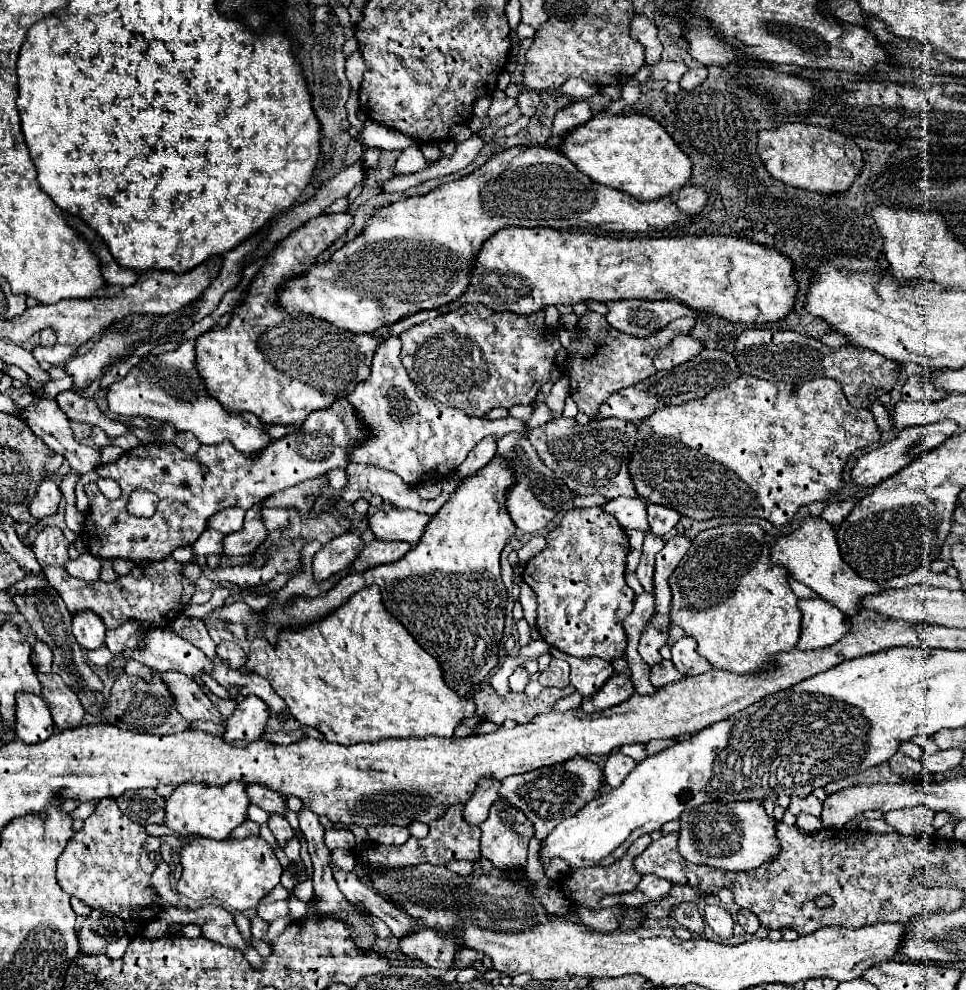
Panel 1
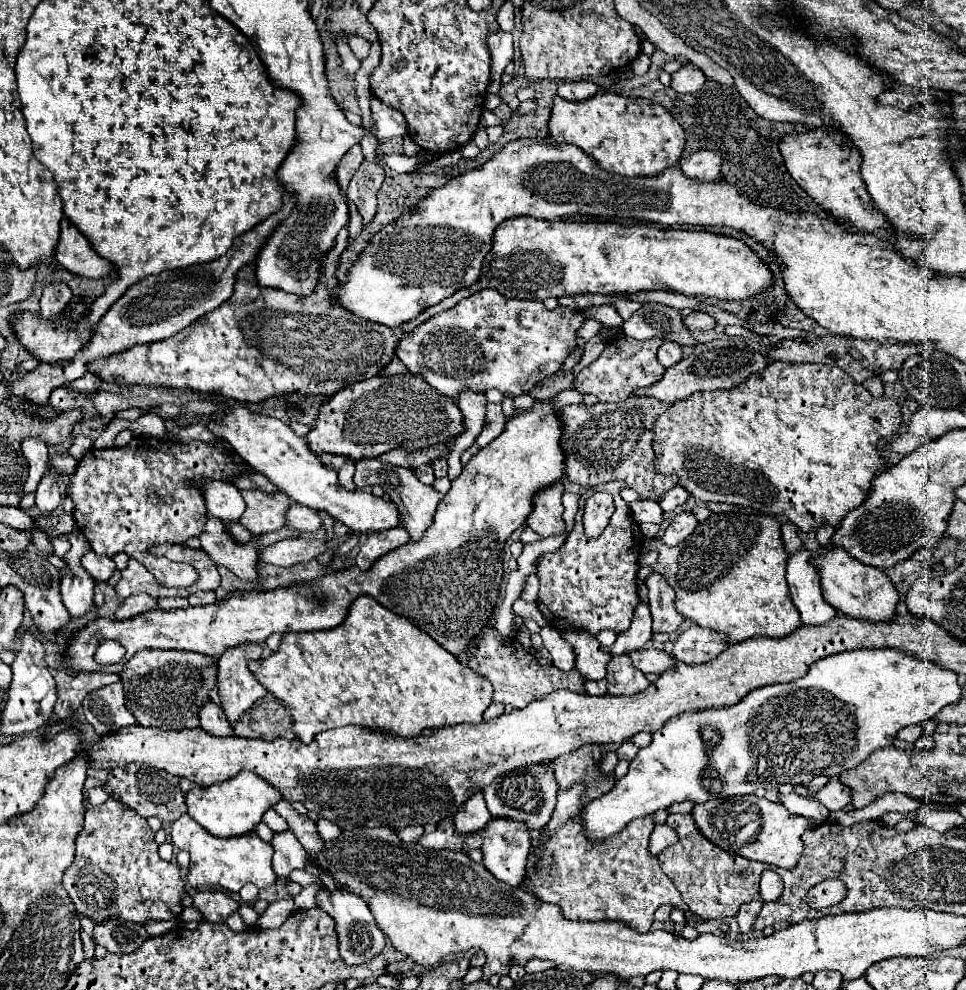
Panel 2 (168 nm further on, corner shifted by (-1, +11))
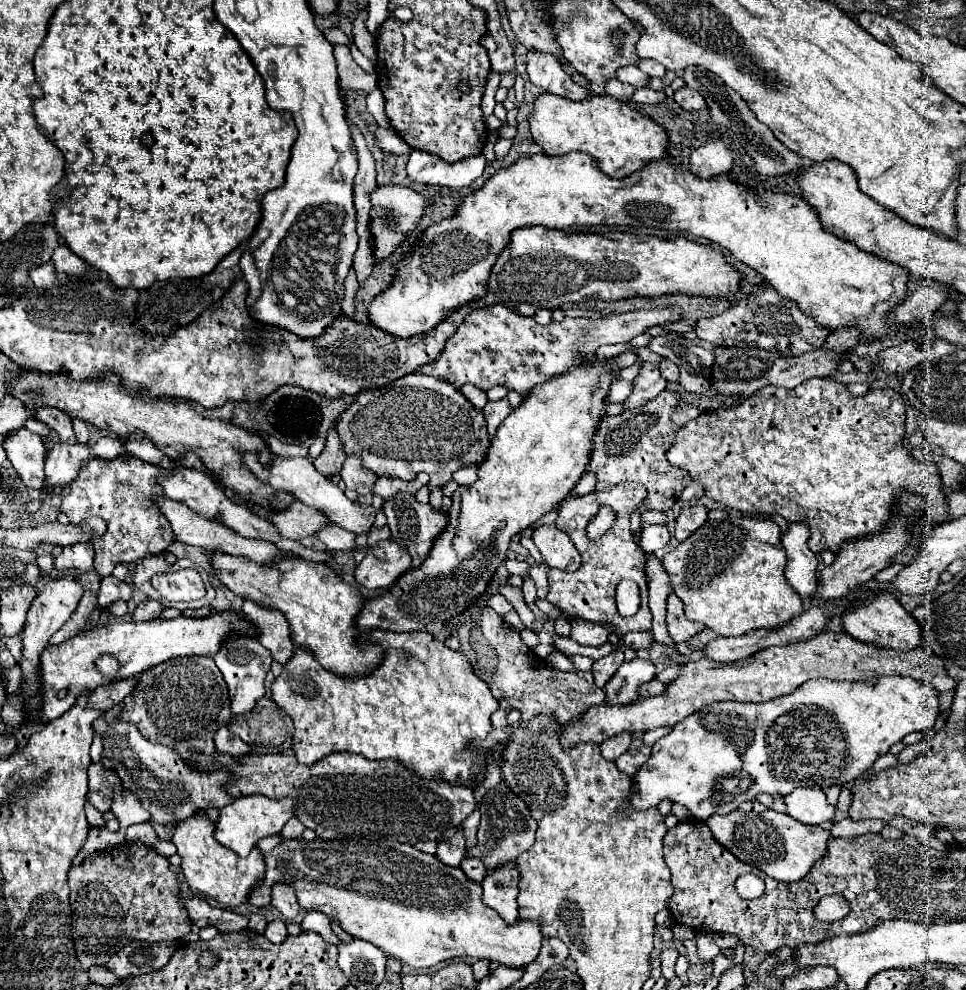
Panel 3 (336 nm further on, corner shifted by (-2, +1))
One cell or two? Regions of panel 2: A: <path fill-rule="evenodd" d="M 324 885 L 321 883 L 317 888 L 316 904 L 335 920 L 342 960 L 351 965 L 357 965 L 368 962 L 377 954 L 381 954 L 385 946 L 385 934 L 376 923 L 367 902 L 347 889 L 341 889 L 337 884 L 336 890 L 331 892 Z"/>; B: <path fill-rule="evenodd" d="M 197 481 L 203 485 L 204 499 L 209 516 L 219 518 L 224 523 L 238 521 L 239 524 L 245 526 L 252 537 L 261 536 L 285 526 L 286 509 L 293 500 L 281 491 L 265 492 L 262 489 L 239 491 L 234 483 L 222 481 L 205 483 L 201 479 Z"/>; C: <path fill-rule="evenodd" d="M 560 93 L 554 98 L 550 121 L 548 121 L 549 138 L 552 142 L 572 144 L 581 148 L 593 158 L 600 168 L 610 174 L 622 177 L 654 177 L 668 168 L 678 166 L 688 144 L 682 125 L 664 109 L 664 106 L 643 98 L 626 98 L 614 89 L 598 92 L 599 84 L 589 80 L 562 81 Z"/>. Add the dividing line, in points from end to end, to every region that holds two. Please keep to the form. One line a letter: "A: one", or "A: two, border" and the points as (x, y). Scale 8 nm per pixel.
A: one
B: two, border (241, 491), (240, 495), (243, 499), (244, 508), (237, 520)
C: two, border (598, 92), (586, 99), (574, 102), (565, 100), (559, 93)

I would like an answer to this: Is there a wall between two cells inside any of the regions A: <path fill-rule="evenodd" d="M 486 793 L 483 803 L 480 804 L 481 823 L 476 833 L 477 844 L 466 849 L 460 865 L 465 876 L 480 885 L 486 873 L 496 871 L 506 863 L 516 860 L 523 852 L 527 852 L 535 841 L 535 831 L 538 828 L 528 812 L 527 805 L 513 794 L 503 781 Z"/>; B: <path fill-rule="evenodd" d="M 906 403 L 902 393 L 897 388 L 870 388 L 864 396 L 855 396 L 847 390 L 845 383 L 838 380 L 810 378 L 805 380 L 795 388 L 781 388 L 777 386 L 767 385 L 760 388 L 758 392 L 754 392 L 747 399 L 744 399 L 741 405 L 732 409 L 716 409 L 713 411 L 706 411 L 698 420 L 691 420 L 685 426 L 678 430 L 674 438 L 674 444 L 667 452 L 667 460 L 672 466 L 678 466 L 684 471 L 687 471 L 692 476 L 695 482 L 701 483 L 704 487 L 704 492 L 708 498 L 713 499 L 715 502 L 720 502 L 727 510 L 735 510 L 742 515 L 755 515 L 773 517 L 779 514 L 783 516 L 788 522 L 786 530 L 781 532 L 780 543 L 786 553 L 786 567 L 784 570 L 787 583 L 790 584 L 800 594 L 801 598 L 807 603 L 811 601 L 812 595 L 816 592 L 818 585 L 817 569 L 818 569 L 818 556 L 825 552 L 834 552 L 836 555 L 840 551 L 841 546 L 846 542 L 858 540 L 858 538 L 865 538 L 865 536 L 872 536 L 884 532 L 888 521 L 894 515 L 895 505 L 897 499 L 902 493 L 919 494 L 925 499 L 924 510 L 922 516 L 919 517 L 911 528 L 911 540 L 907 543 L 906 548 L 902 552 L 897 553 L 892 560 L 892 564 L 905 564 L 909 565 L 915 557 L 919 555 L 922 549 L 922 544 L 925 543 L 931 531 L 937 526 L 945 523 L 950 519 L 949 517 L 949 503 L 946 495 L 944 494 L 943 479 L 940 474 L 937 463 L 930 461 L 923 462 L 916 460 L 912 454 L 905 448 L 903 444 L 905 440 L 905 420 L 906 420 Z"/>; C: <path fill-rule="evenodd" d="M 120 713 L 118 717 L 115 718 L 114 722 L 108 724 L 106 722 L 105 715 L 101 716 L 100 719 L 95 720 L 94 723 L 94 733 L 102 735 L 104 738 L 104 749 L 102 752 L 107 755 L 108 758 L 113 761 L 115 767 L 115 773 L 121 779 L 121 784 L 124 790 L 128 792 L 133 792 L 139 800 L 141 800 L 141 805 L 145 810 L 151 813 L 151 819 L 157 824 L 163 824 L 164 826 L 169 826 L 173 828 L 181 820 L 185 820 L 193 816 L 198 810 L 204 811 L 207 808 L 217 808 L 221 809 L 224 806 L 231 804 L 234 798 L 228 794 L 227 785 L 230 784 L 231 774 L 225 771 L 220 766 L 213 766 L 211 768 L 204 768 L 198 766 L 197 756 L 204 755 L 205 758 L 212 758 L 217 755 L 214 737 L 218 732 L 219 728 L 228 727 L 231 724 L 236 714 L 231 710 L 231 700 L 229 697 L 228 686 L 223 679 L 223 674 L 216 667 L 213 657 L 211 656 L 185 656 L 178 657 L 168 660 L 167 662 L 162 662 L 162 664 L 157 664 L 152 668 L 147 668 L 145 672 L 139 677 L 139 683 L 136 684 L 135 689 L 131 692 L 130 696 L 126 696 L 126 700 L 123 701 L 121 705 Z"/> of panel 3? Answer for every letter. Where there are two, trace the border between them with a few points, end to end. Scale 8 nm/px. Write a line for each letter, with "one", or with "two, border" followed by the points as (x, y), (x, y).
A: two, border (464, 859), (475, 858), (486, 872)
B: two, border (788, 523), (794, 519), (804, 519), (807, 522), (810, 531), (807, 546), (818, 555)
C: two, border (117, 717), (131, 723), (153, 743), (170, 747), (191, 770), (221, 770)

